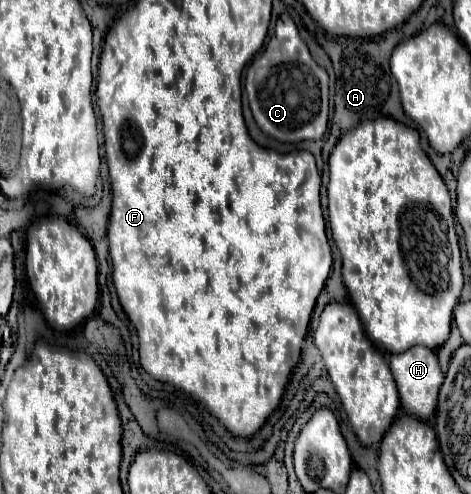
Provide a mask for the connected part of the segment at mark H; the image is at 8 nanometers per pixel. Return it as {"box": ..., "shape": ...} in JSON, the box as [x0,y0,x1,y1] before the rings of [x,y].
{"box":[389,345,443,421],"shape":[[[415,345],[415,347],[407,349],[405,353],[391,355],[389,365],[391,365],[391,373],[395,377],[397,389],[399,389],[403,409],[407,413],[423,419],[423,421],[429,421],[435,415],[437,395],[439,395],[439,389],[443,385],[443,371],[439,367],[439,359],[437,359],[435,351],[423,349],[421,345]]]}

